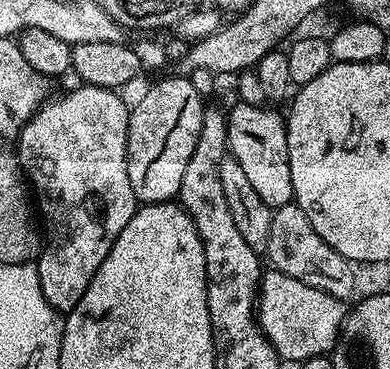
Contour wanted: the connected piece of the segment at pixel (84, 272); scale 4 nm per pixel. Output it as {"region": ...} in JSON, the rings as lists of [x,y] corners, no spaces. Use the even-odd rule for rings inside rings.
{"region":[[[78,84],[75,87],[75,90],[70,90],[67,94],[60,95],[59,98],[57,96],[51,97],[49,101],[43,104],[24,124],[24,128],[16,139],[18,162],[22,165],[22,173],[26,175],[29,185],[36,195],[36,206],[40,211],[41,221],[44,223],[42,253],[36,259],[40,288],[44,292],[44,300],[48,300],[51,308],[59,312],[68,312],[72,308],[76,308],[76,304],[80,304],[80,296],[84,296],[88,284],[92,284],[92,276],[96,276],[96,268],[100,268],[100,264],[104,264],[108,252],[112,252],[112,244],[116,244],[116,236],[120,236],[120,232],[124,232],[128,220],[132,220],[132,216],[138,211],[140,205],[138,198],[132,192],[132,184],[128,184],[126,141],[128,140],[131,107],[125,106],[121,98],[123,95],[113,90],[105,90],[85,84]]]}

